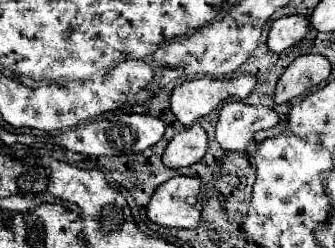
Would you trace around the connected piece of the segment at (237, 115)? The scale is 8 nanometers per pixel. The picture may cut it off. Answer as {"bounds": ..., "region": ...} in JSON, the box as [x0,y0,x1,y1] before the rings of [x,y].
{"bounds":[216,102,280,150],"region":[[[228,102],[220,110],[216,124],[216,140],[224,150],[246,150],[254,132],[268,130],[280,122],[280,116],[266,106],[248,106],[244,102]]]}

